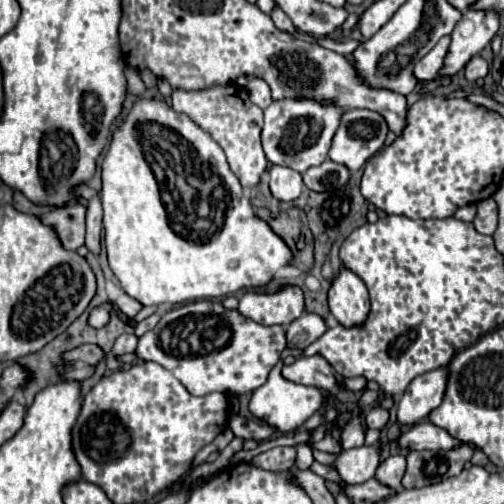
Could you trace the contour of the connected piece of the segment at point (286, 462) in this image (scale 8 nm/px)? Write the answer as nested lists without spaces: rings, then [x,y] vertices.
[[[276,446],[252,458],[252,464],[270,472],[292,470],[292,446]]]

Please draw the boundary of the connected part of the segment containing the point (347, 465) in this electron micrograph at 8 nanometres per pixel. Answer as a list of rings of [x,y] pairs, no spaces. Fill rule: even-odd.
[[[380,440],[374,446],[360,446],[352,450],[344,450],[336,458],[338,474],[346,484],[362,484],[370,480],[380,464]]]

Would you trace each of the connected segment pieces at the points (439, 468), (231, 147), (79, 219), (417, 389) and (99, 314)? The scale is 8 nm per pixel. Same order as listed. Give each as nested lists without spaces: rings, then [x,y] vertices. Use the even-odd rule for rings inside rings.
[[[464,444],[456,450],[448,452],[408,452],[406,454],[406,474],[402,478],[404,488],[422,488],[428,484],[436,484],[440,480],[458,476],[464,468],[464,464],[472,458],[474,448]]]
[[[212,86],[198,92],[174,90],[172,110],[178,114],[186,114],[220,144],[220,148],[226,152],[232,172],[238,176],[244,188],[252,188],[260,182],[260,176],[262,172],[266,172],[268,164],[260,144],[262,110],[256,104],[252,104],[250,98],[246,98],[246,92],[242,88],[238,90],[236,86]]]
[[[70,206],[58,210],[46,210],[38,218],[42,224],[54,228],[66,250],[76,250],[84,244],[84,206]]]
[[[444,366],[438,368],[436,372],[426,372],[424,376],[412,380],[404,396],[398,400],[398,414],[396,414],[398,422],[402,426],[414,426],[422,418],[426,418],[434,408],[438,408],[444,396],[446,378],[448,370]]]
[[[106,302],[106,304],[102,304],[102,306],[92,308],[92,310],[90,310],[90,316],[88,316],[88,324],[90,324],[92,328],[102,328],[102,326],[106,326],[106,324],[110,322],[110,312],[112,312],[112,308],[114,308],[112,302]]]

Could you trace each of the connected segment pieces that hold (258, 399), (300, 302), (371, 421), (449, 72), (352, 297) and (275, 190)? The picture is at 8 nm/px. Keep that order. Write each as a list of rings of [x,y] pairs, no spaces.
[[[286,348],[280,357],[279,362],[270,376],[268,376],[268,382],[262,384],[260,388],[256,388],[252,392],[252,398],[250,398],[250,404],[248,404],[248,410],[252,412],[254,418],[262,420],[266,426],[274,428],[276,432],[280,434],[290,434],[294,432],[298,426],[302,426],[322,404],[322,392],[318,388],[312,388],[312,386],[302,386],[302,384],[296,384],[296,382],[290,382],[286,380],[281,374],[282,362],[286,356],[294,356],[300,358],[302,356],[302,350],[296,348]]]
[[[286,286],[280,292],[246,292],[240,298],[238,312],[258,324],[288,326],[304,312],[304,296],[298,286]]]
[[[372,408],[368,414],[366,414],[366,428],[376,428],[376,430],[382,430],[390,420],[390,414],[388,410],[384,408]]]
[[[466,10],[452,32],[450,50],[444,58],[444,66],[438,72],[440,78],[456,76],[470,62],[470,58],[474,58],[492,40],[492,36],[498,32],[498,26],[500,20],[496,12]]]
[[[342,268],[328,290],[328,304],[332,316],[344,328],[362,326],[370,312],[366,284],[354,272]]]
[[[272,166],[268,170],[268,176],[270,176],[270,192],[274,194],[274,198],[282,202],[292,202],[300,196],[302,176],[296,170],[284,166]]]

